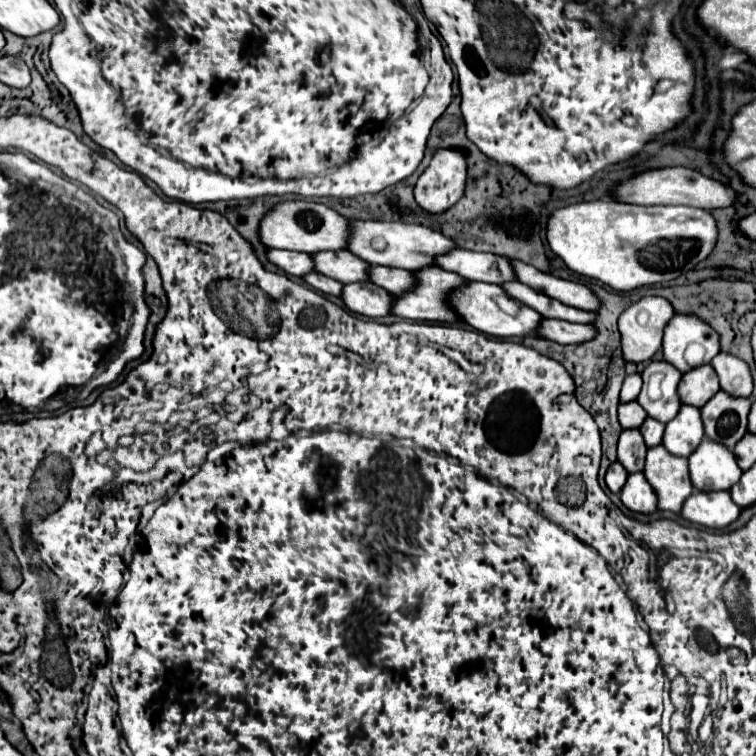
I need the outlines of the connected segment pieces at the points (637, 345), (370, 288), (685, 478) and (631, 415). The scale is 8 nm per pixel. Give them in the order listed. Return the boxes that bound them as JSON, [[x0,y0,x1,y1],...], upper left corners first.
[[618,296,674,362],[342,282,390,318],[644,446,694,514],[618,402,646,430]]

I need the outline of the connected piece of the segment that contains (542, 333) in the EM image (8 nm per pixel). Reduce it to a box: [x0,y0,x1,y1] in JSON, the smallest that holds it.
[536,320,594,344]

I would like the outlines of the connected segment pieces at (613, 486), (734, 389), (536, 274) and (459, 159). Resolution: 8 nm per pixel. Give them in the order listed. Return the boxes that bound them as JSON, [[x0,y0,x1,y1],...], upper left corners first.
[[606,462,628,494],[710,354,752,398],[508,258,598,310],[414,150,466,214]]

